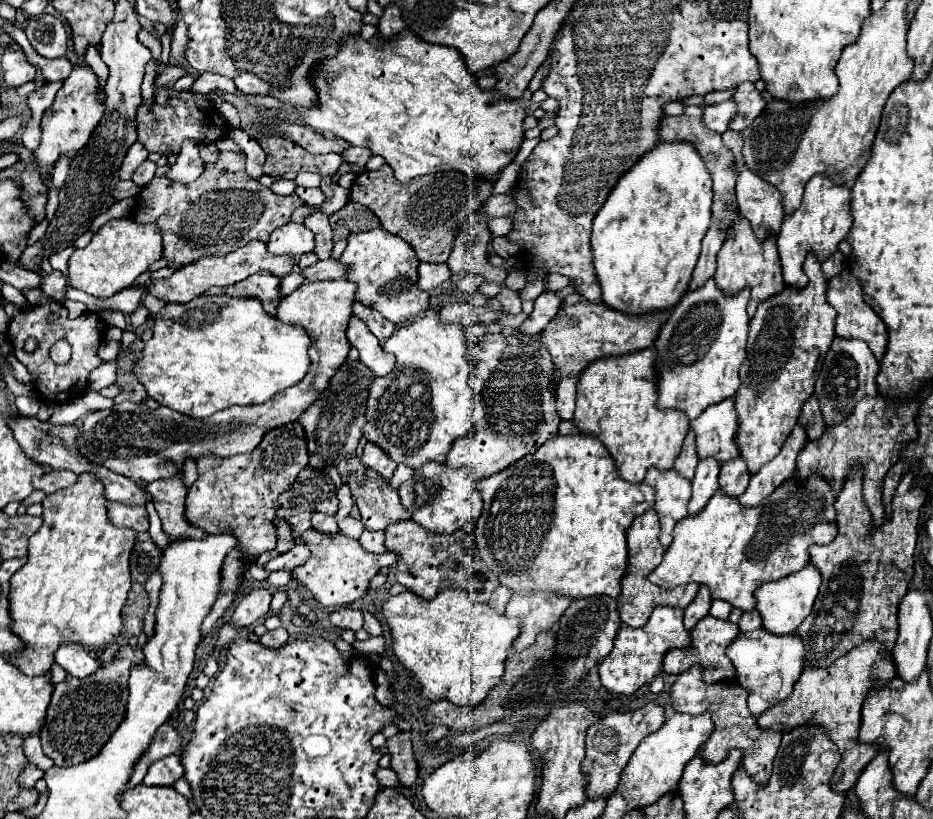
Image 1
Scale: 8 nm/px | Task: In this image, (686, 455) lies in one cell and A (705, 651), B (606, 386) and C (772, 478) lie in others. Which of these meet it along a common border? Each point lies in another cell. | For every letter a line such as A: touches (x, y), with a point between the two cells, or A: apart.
A: apart
B: touches (681, 446)
C: apart

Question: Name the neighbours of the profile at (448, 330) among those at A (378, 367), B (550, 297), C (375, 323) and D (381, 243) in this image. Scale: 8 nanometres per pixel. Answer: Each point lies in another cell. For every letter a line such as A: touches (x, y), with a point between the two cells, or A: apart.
A: touches (395, 360)
B: apart
C: touches (391, 335)
D: touches (413, 317)

